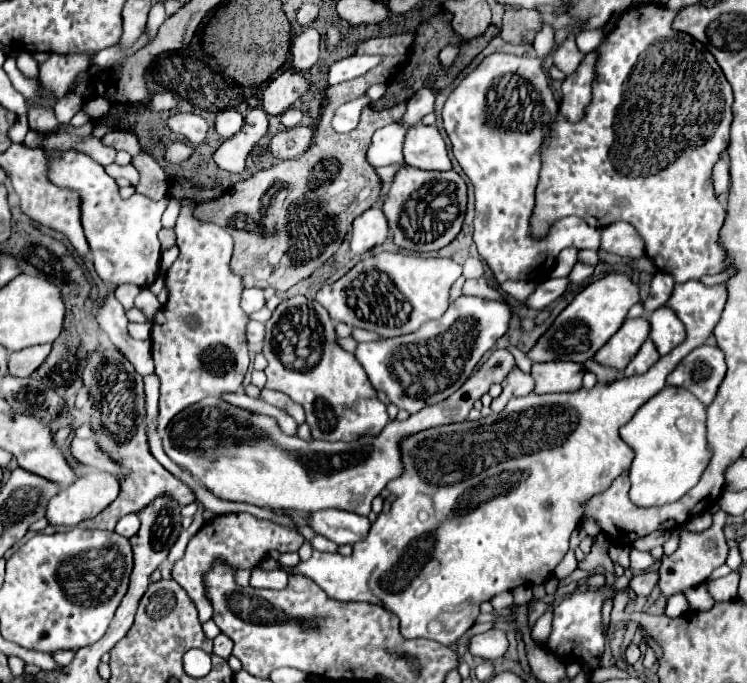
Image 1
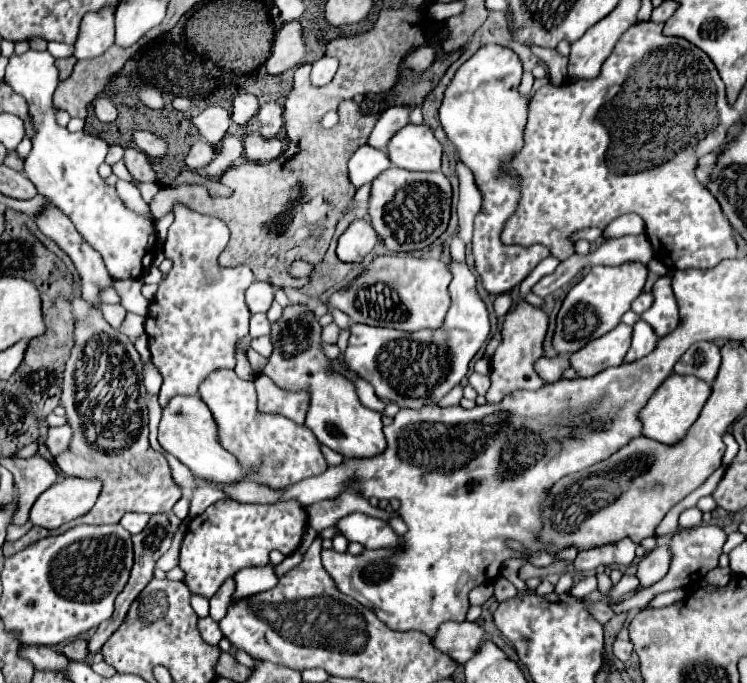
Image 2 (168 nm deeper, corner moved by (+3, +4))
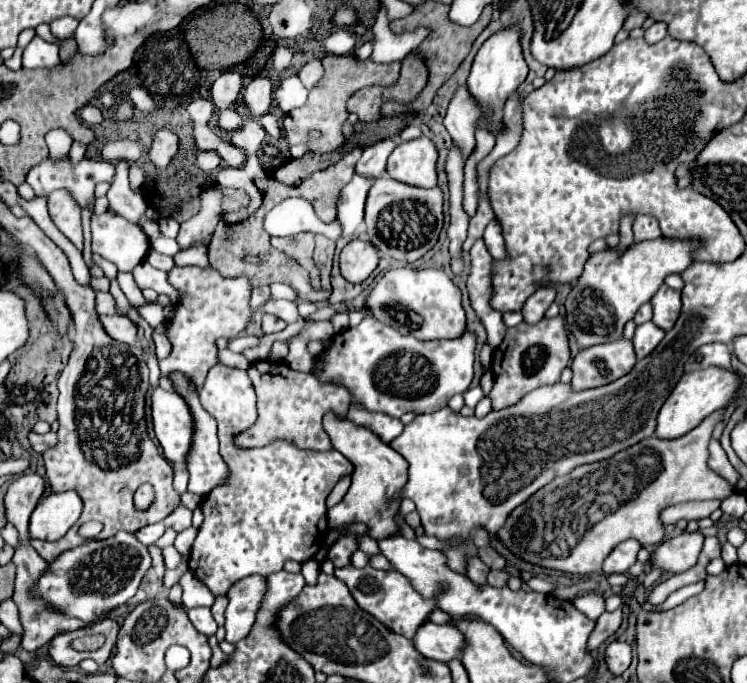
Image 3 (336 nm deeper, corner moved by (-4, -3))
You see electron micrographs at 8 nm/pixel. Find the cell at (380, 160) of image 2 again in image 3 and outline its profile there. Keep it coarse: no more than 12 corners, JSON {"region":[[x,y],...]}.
{"region":[[353,177],[337,199],[341,237],[363,223],[373,181]]}

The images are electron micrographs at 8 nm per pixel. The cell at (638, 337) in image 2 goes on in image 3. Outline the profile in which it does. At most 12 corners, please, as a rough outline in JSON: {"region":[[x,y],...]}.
{"region":[[653,321],[633,335],[637,359],[649,355],[665,337]]}

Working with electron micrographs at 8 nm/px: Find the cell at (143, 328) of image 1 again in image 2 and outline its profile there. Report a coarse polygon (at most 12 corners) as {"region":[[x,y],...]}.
{"region":[[104,304],[102,314],[120,330],[126,310],[120,304]]}

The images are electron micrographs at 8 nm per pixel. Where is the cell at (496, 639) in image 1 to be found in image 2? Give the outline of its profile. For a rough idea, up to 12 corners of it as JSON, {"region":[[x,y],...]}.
{"region":[[444,622],[432,642],[456,662],[490,634],[478,622]]}

